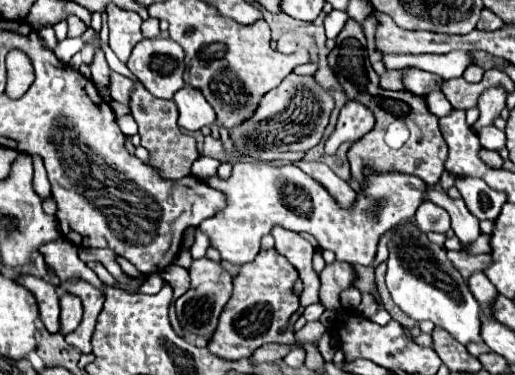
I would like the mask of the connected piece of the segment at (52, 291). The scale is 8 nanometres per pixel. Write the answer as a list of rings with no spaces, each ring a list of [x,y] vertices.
[[[18,275],[16,281],[20,285],[24,285],[38,301],[40,307],[40,315],[42,315],[42,323],[46,325],[46,329],[50,333],[58,333],[60,331],[60,307],[58,307],[58,291],[52,283],[44,281],[42,277],[34,277],[34,275]]]

